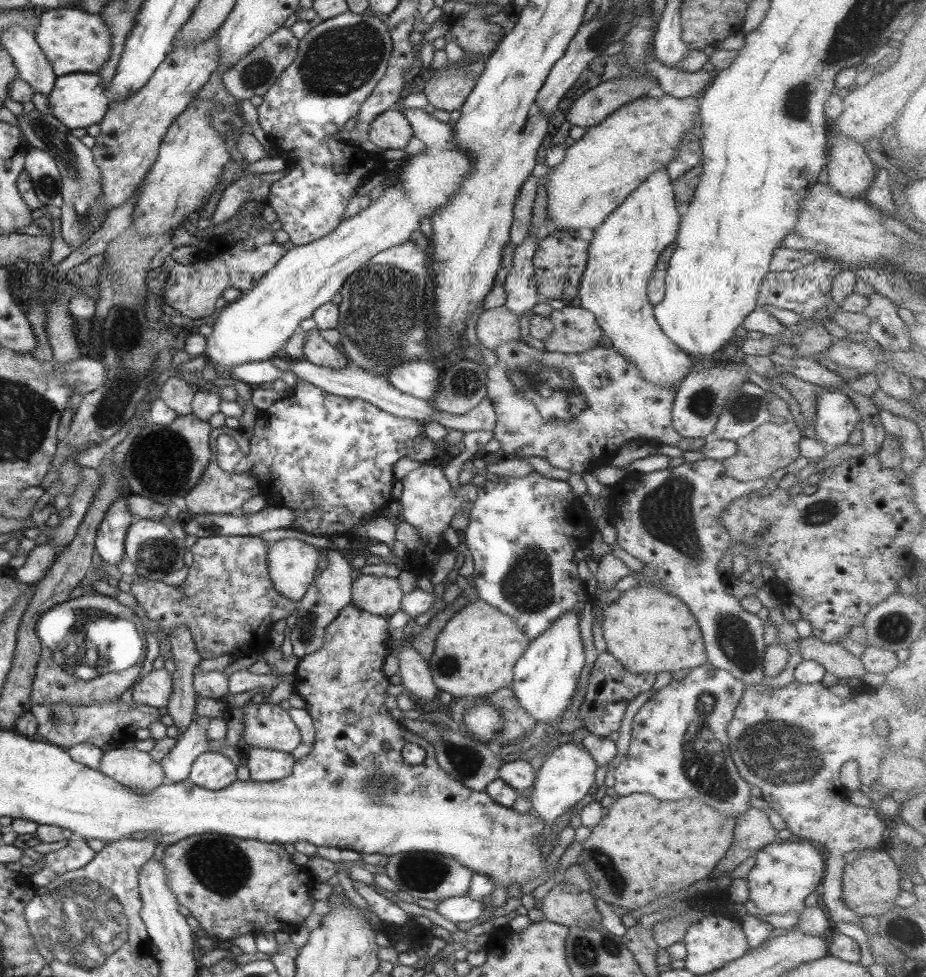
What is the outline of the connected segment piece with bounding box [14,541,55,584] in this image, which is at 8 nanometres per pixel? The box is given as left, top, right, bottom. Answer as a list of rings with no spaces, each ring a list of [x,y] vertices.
[[[49,541],[29,550],[25,564],[14,570],[16,571],[17,582],[30,584],[42,580],[50,566],[52,566],[54,558],[55,550]]]

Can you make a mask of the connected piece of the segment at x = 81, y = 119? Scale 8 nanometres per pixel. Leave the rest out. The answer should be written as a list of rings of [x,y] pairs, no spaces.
[[[72,73],[57,77],[48,100],[50,114],[71,130],[87,129],[92,124],[99,124],[112,102],[108,93],[105,92],[103,78],[98,73]]]

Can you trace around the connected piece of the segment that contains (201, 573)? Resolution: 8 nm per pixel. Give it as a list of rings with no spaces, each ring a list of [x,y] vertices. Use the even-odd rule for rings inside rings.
[[[212,536],[210,538],[199,538],[194,542],[193,547],[190,551],[189,556],[189,572],[186,576],[186,580],[182,582],[179,587],[174,585],[166,585],[162,581],[152,581],[150,579],[144,578],[139,575],[132,575],[128,579],[131,584],[131,591],[129,592],[136,598],[139,605],[146,610],[147,617],[150,620],[153,620],[163,634],[172,634],[172,631],[177,626],[187,626],[187,629],[190,631],[194,642],[196,643],[196,648],[198,654],[201,654],[201,657],[206,660],[207,658],[218,658],[222,654],[230,654],[235,660],[241,657],[246,657],[253,653],[260,653],[263,648],[268,648],[270,646],[270,630],[273,624],[276,624],[278,620],[284,620],[288,616],[292,616],[292,612],[297,609],[299,602],[295,600],[290,600],[289,598],[283,597],[283,594],[280,594],[273,585],[269,575],[269,564],[268,564],[268,551],[270,544],[266,542],[260,536]]]

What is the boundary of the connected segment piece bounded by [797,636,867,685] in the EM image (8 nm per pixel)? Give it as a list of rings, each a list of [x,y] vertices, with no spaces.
[[[816,637],[801,639],[797,645],[803,660],[819,662],[825,672],[836,675],[838,679],[847,679],[855,685],[862,684],[862,678],[867,673],[861,657],[855,657],[838,643],[825,643]]]

